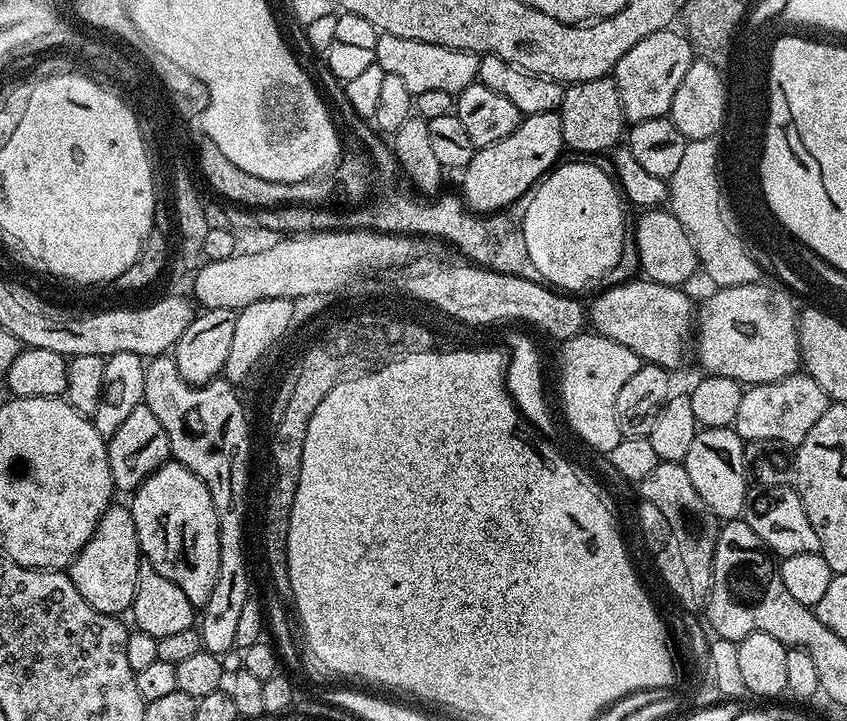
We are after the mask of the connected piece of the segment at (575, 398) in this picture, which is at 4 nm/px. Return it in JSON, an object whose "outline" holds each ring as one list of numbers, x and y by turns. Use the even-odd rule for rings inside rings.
{"outline":[[585,330,580,335,563,341,560,348,560,404,568,424,600,454,614,450,621,440,618,418,614,414,614,402,622,385,640,369,642,363,638,354,622,342]]}

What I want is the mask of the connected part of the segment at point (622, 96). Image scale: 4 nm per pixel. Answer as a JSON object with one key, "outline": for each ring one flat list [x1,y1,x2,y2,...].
{"outline":[[665,30,655,32,638,46,630,46,622,58,618,58,614,69,614,79,618,86,618,98,622,102,625,121,641,124,647,120,659,120,672,111,674,94,686,78,694,59,691,44,683,31]]}

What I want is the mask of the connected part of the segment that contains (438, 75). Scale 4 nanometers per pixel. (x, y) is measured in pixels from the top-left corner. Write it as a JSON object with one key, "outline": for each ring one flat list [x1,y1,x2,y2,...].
{"outline":[[380,32,376,37,375,64,382,66,384,74,398,77,413,97,426,90,446,90,446,94,455,97,466,90,466,86,477,83,480,56,461,48,447,48,430,42,418,42,414,38,398,38,398,34]]}

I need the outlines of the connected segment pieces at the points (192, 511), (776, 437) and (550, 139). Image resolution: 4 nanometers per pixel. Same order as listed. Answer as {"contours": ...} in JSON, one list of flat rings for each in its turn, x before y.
{"contours":[[[175,462,163,464,146,482,130,496,130,507,134,526,138,530,138,542,143,559,162,574,162,578,170,578,174,586,179,586,182,594,190,598,193,608,203,609,205,602,214,594,214,582,218,578,220,569,220,522,214,510,214,502,210,490,186,466]],[[807,374,787,376,778,382,754,384,745,387,734,430,745,442,773,440,785,446,795,446,803,442,806,434,810,434,814,422,822,418,829,403,822,386,818,386,818,382,814,382,814,378]],[[559,111,524,116,519,126,502,138,502,142,477,148,470,162,462,169,464,203,477,214,491,214,507,208,532,191,538,181,552,171,561,159,560,151,565,151,565,148]]]}

